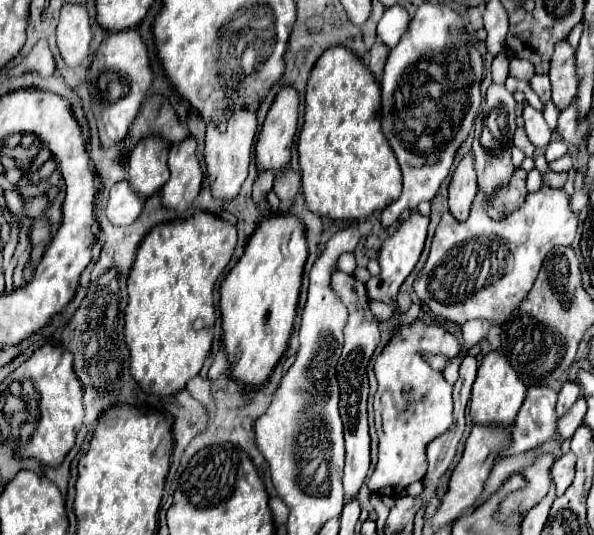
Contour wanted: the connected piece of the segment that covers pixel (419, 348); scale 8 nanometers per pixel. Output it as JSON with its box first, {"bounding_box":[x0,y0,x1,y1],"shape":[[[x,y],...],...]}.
{"bounding_box":[369,321,459,497],"shape":[[[417,321],[413,325],[401,325],[387,347],[379,353],[375,359],[375,375],[379,381],[379,393],[381,393],[381,405],[383,405],[383,431],[385,437],[379,439],[379,461],[377,467],[369,479],[369,489],[373,493],[385,495],[385,497],[397,497],[401,491],[405,491],[407,485],[421,481],[425,471],[427,471],[427,455],[425,449],[427,445],[443,435],[451,423],[453,423],[453,397],[451,391],[453,387],[445,381],[443,373],[433,371],[431,365],[427,363],[425,355],[447,355],[455,357],[459,353],[459,341],[451,333],[447,333],[443,327],[431,327],[425,325],[423,321]]]}

